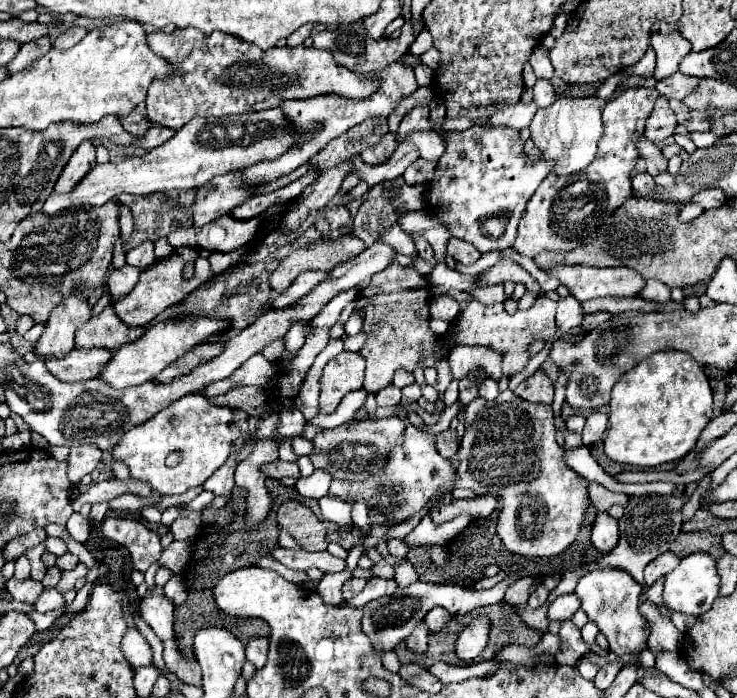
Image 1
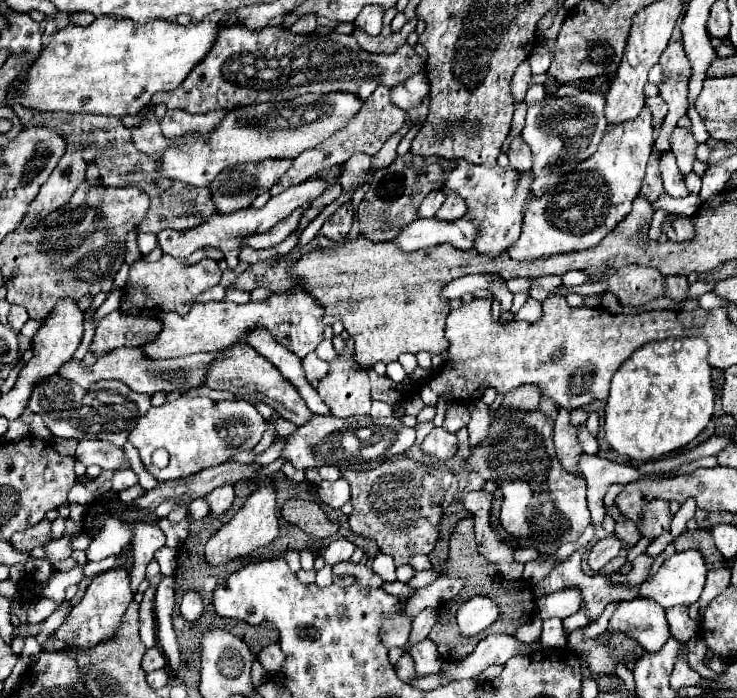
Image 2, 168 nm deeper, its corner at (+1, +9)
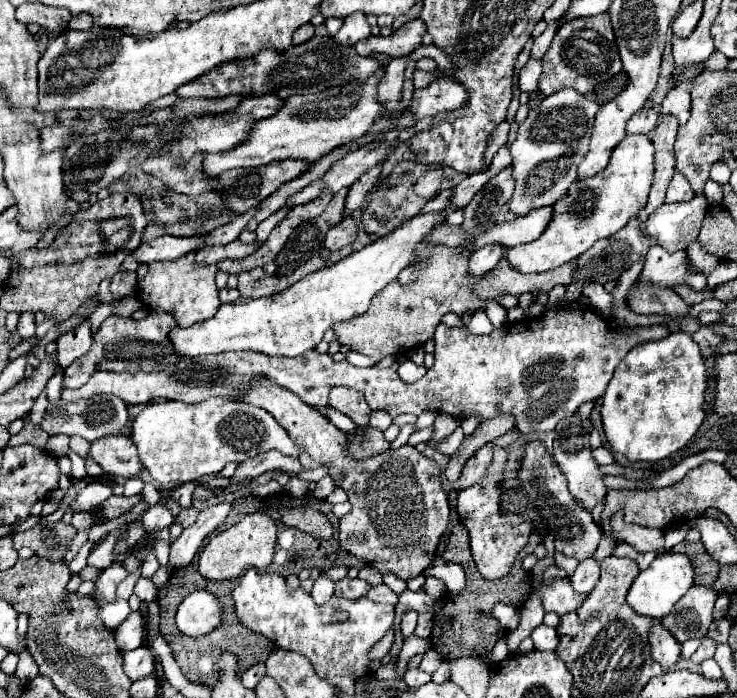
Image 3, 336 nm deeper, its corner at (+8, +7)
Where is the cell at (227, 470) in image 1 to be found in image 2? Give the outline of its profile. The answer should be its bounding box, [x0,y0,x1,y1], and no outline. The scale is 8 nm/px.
[207,484,235,516]

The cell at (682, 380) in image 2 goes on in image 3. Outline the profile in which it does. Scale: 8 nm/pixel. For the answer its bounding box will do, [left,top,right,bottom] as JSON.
[602,332,706,462]

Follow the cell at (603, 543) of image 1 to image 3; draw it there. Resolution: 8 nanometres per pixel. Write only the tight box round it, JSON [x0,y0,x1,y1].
[570,558,600,594]

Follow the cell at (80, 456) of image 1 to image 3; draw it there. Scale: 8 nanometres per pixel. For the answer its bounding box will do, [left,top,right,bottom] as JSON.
[90,436,144,478]

